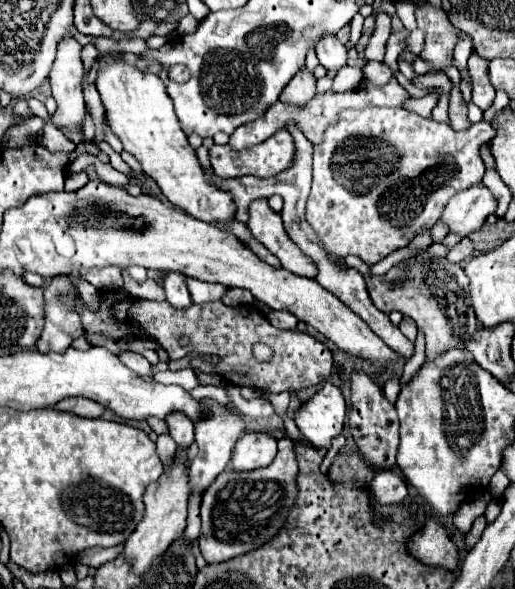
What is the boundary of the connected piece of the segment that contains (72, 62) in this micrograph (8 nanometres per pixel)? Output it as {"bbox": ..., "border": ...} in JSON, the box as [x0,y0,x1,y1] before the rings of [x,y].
{"bbox":[49,34,85,130],"border":[[[65,34],[57,46],[57,58],[49,74],[53,98],[57,100],[57,112],[51,116],[51,122],[63,130],[81,130],[83,118],[85,118],[85,100],[83,100],[83,88],[81,88],[85,66],[81,60],[81,48],[83,46],[73,38],[73,34]]]}

